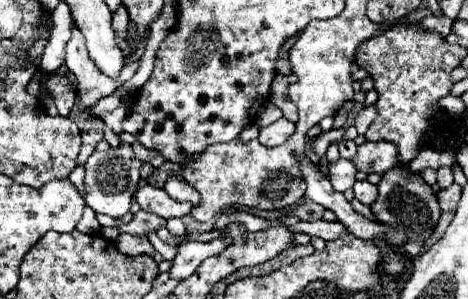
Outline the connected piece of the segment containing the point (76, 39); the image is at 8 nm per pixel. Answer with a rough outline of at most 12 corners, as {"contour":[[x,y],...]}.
{"contour":[[78,27],[66,43],[64,63],[78,79],[78,103],[88,111],[114,93],[140,67],[126,65],[120,83],[106,79],[86,55]]}

